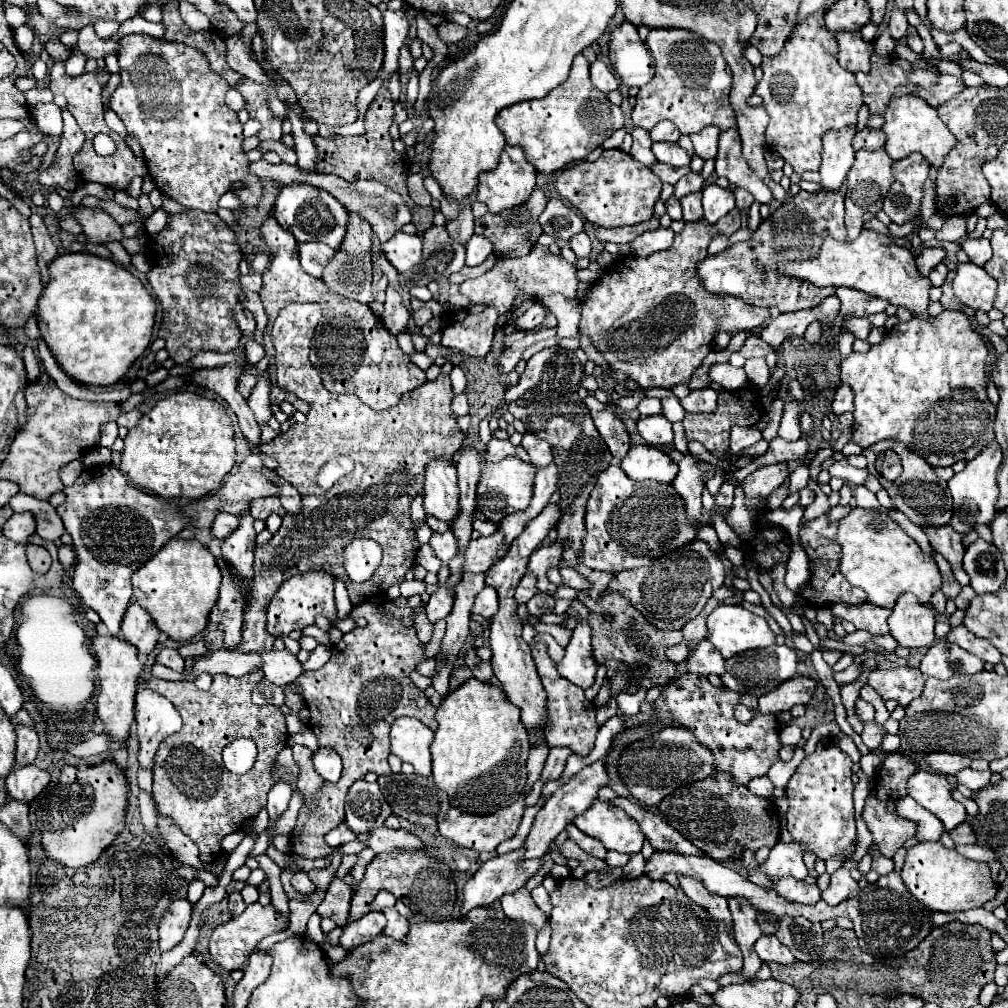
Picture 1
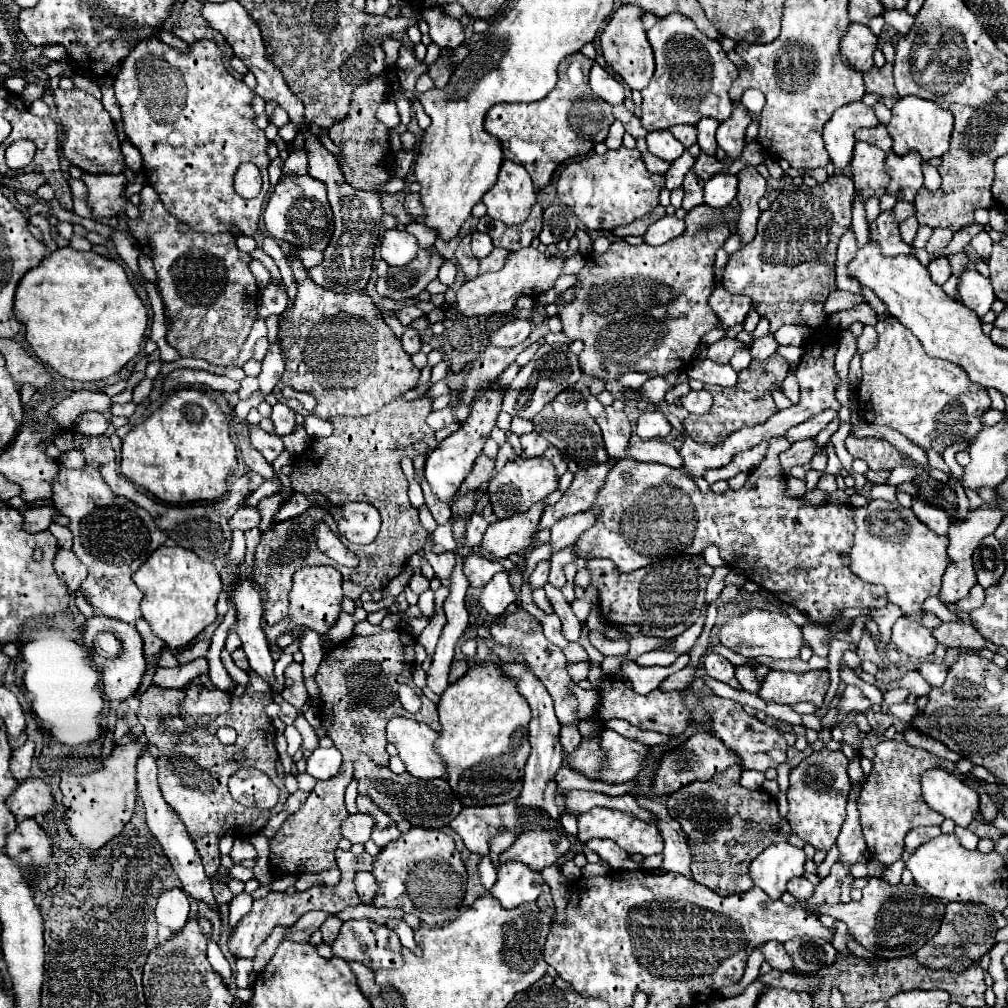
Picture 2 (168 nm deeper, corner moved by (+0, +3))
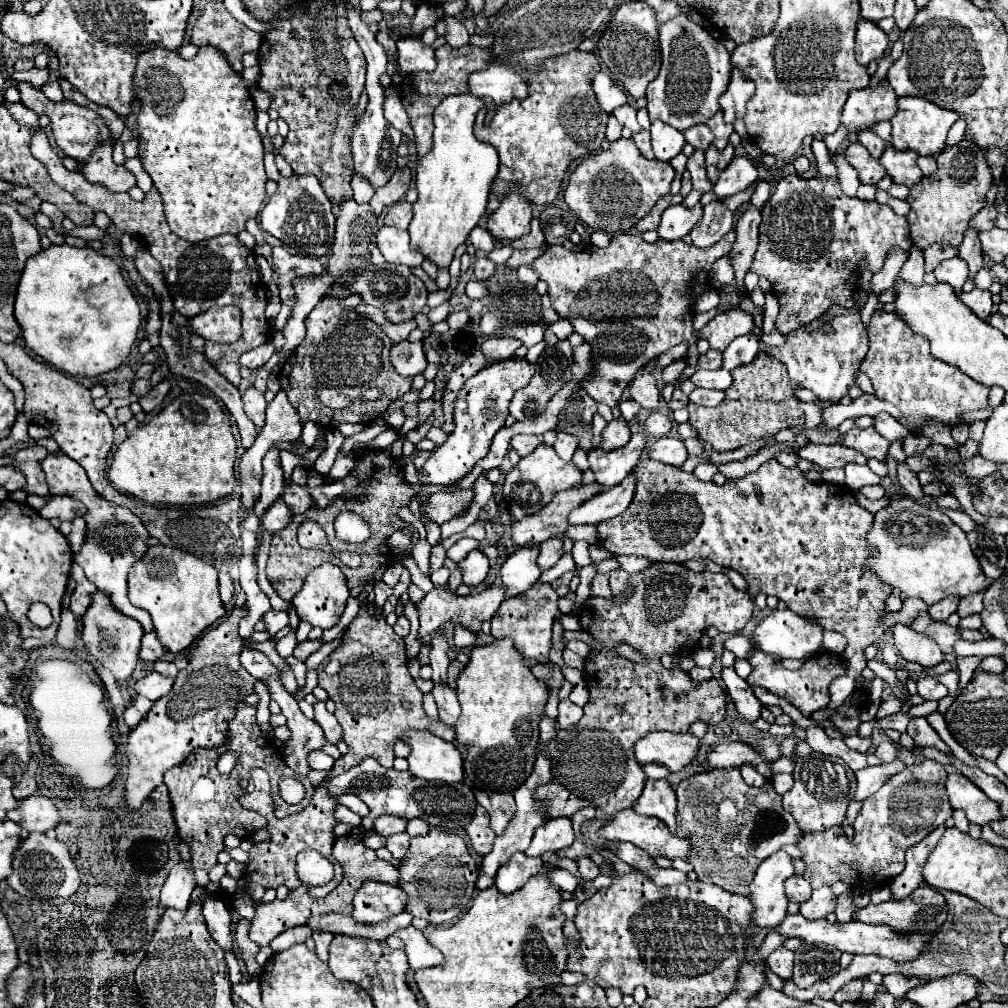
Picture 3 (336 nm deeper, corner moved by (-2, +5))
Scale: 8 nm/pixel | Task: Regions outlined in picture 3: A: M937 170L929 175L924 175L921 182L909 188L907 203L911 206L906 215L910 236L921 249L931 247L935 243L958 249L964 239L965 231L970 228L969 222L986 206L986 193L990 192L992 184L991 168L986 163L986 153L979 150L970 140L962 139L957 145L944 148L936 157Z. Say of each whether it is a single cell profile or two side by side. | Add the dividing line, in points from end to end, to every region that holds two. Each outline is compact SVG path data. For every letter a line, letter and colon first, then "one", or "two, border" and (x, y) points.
A: one

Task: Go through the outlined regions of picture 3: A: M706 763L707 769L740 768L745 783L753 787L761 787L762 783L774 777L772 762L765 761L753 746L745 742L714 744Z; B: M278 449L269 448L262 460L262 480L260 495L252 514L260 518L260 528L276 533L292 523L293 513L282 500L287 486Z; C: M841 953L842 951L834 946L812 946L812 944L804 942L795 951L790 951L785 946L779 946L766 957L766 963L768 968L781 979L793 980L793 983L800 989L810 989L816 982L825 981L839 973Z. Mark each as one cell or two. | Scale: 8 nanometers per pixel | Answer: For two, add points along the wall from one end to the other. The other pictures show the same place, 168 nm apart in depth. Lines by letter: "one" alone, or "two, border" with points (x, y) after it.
A: two, border (740, 768), (747, 762), (767, 779)
B: two, border (281, 500), (273, 502), (260, 518)
C: two, border (794, 951), (793, 965), (791, 979)

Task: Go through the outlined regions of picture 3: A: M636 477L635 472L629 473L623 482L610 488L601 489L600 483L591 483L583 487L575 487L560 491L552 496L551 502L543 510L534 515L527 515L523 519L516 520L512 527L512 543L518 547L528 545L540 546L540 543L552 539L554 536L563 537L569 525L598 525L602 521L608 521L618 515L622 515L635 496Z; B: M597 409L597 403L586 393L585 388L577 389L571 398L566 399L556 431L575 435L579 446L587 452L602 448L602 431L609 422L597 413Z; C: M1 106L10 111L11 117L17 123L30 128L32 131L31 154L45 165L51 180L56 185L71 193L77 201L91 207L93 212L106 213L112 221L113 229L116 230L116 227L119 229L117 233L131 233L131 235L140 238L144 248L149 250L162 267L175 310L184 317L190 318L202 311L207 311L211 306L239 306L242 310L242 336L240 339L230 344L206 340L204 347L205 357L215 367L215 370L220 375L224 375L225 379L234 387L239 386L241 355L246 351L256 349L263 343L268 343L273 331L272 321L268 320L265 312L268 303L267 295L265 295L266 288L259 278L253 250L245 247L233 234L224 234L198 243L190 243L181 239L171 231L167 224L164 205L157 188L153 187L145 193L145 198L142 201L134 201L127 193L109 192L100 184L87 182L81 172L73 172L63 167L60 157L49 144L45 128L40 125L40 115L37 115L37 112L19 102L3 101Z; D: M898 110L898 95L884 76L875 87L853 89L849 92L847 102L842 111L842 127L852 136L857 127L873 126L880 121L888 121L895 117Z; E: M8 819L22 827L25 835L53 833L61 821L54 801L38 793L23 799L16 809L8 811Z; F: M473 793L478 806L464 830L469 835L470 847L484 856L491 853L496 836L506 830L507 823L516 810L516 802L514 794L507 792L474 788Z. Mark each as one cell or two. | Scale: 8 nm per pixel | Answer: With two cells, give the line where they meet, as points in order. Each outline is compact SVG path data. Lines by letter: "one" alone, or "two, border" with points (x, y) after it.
A: two, border (601, 489), (567, 516), (569, 524)
B: two, border (596, 412), (590, 422), (592, 431), (590, 447), (592, 449)
C: one
D: one
E: one
F: two, border (478, 806), (481, 806), (487, 812), (489, 826), (496, 835)

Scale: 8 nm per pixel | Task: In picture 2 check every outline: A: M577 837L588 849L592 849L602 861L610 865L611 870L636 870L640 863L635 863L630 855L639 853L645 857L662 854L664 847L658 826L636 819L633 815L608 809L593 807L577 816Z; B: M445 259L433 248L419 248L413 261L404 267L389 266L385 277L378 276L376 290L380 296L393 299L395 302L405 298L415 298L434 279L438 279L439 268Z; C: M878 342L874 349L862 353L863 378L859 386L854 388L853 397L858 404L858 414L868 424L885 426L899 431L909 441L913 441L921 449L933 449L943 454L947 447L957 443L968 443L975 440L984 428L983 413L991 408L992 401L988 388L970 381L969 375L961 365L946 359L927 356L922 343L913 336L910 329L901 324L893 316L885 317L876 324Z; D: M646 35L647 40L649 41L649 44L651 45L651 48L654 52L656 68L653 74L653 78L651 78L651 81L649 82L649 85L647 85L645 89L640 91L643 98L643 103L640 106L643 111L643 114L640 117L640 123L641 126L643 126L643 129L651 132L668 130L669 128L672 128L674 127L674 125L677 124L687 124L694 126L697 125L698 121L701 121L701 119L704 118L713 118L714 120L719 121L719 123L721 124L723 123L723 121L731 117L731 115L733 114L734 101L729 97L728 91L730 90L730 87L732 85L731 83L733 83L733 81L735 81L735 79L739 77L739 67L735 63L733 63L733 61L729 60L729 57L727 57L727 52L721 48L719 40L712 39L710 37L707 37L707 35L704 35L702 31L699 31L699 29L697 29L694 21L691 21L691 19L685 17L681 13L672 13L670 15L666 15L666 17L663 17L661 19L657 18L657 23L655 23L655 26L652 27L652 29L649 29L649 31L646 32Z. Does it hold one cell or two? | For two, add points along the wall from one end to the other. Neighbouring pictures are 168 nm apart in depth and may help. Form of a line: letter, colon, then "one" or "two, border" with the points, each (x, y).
A: two, border (584, 843), (594, 837), (608, 838), (629, 855)
B: one
C: one
D: one

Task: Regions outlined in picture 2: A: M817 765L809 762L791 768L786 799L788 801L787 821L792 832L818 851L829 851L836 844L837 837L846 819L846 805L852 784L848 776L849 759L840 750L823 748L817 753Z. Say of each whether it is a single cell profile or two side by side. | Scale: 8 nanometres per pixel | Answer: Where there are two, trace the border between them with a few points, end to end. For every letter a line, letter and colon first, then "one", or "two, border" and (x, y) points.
A: one

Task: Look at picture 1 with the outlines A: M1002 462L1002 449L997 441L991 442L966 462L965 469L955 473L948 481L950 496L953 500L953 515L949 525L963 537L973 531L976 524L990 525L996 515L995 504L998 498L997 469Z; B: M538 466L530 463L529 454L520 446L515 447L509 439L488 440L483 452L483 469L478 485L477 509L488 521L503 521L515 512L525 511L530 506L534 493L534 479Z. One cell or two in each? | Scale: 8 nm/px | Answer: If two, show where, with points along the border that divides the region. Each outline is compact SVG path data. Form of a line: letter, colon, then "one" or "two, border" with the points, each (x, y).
A: one
B: two, border (483, 462), (495, 462), (504, 457), (514, 455), (529, 463)

